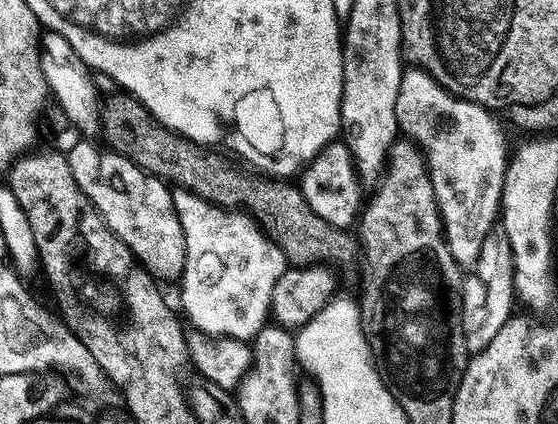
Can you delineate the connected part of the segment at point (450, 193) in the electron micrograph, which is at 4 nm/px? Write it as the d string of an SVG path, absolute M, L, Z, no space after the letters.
M415 67L405 68L402 79L398 83L398 103L394 103L394 111L396 112L396 123L399 132L405 138L411 139L415 142L417 148L420 149L424 155L424 162L428 165L428 175L430 183L434 187L434 199L436 205L440 209L440 219L444 222L444 240L448 242L450 247L450 255L454 255L454 259L460 264L461 270L468 271L473 268L478 259L478 255L482 251L482 243L486 243L486 235L493 232L495 223L497 224L500 217L500 196L504 190L504 172L508 169L508 162L510 160L510 148L504 143L504 135L500 131L499 125L496 123L493 110L484 109L478 103L470 103L463 101L460 97L454 96L452 93L446 92L432 76L421 69Z

